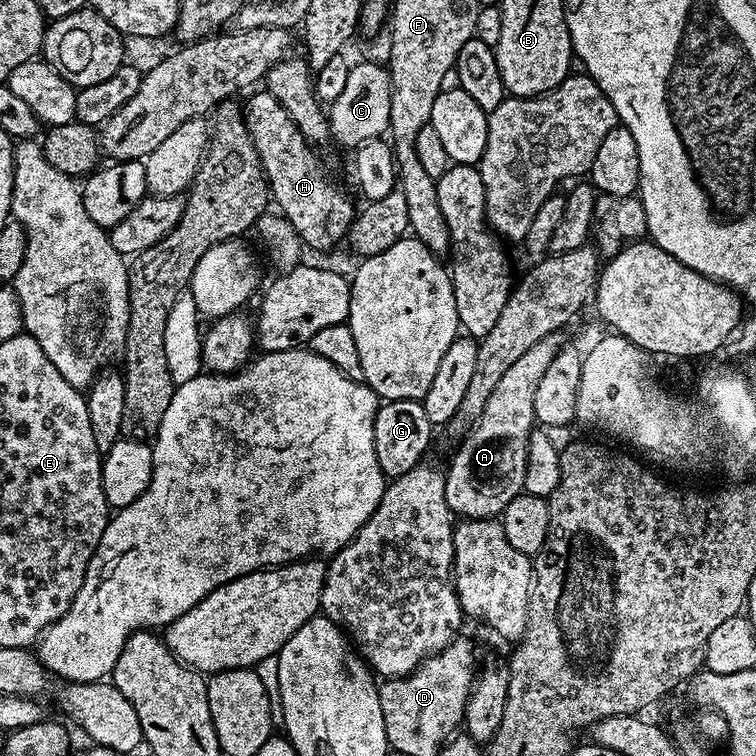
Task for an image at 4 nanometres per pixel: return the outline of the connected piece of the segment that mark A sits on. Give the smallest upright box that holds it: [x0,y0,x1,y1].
[444,332,562,520]

